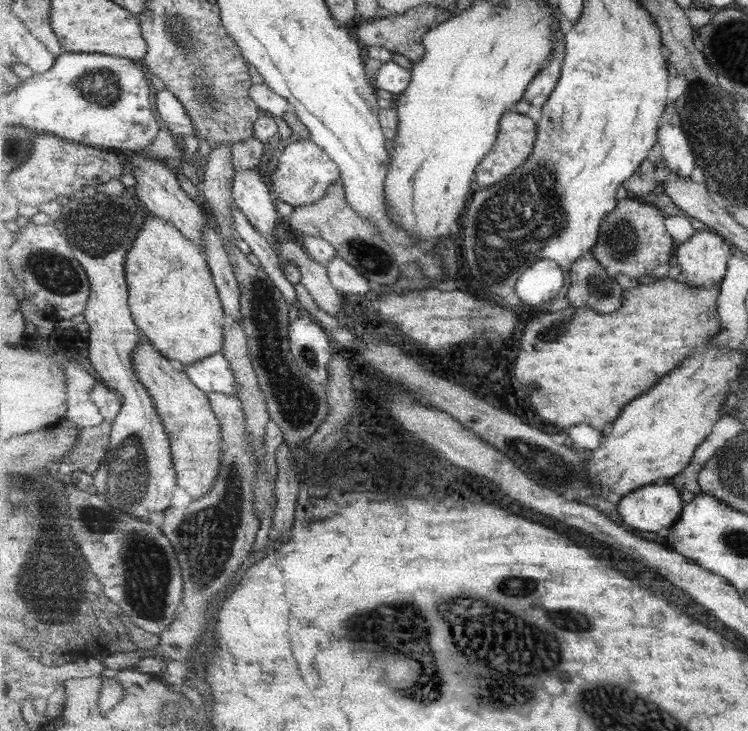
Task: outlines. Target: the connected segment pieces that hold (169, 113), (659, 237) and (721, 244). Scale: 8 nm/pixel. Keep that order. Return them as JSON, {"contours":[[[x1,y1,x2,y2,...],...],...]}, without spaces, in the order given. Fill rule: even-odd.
{"contours":[[[167,88,157,91,157,112,175,136,196,136,193,121,183,103]],[[634,196,619,201,617,208,609,216,605,216,605,224,601,224,601,240,591,252,611,277,624,274,633,278,641,278,651,274,657,266,669,264,675,252,673,237,666,228,664,213,653,204,645,204]],[[699,230,676,248,677,262,687,276,687,284,709,288,725,278,732,259,732,246,727,241,712,230]]]}

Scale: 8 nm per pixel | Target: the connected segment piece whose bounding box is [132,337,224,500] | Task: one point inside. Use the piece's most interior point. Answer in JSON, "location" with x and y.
{"location":[196,432]}

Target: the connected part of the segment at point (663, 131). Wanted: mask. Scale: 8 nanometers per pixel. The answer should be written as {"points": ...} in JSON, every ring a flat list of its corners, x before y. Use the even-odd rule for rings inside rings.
{"points":[[676,119,664,124,658,132,662,158,666,165,679,176,689,178,695,168,695,153,685,129]]}

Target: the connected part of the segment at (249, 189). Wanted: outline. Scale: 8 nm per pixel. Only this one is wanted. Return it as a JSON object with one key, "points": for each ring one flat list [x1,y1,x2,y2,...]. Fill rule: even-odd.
{"points":[[256,169,237,172,232,184,235,205,243,211,249,223,268,240,272,240,279,212,273,204,273,196,265,177]]}

